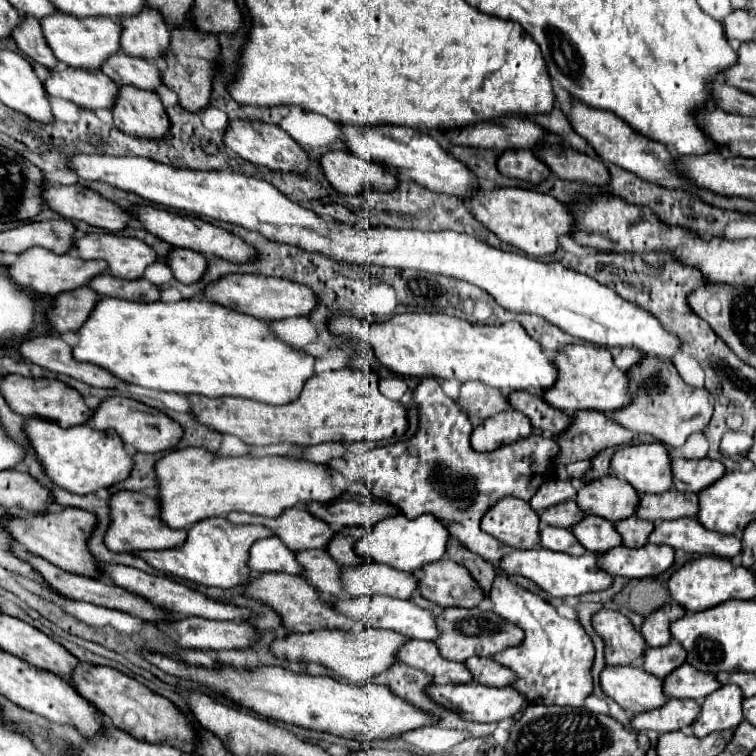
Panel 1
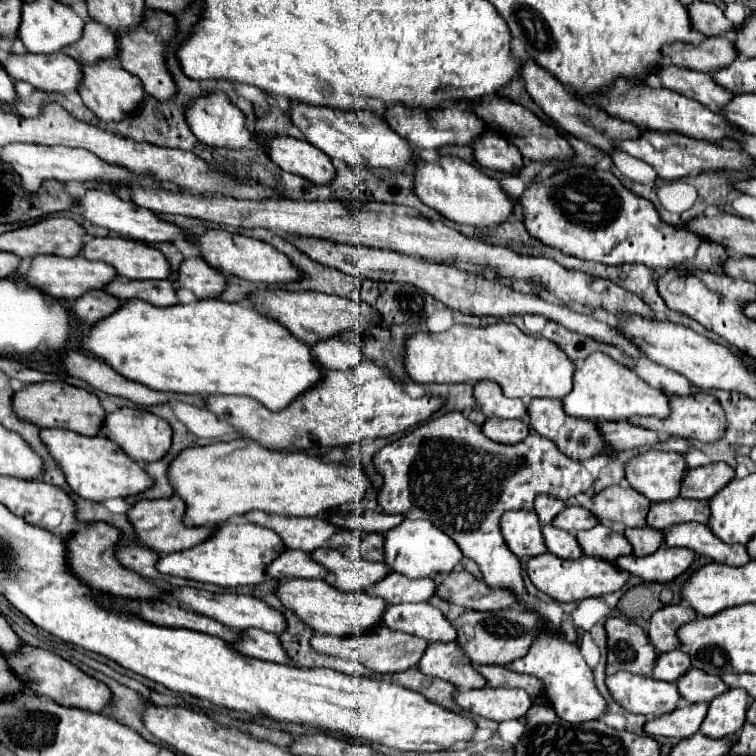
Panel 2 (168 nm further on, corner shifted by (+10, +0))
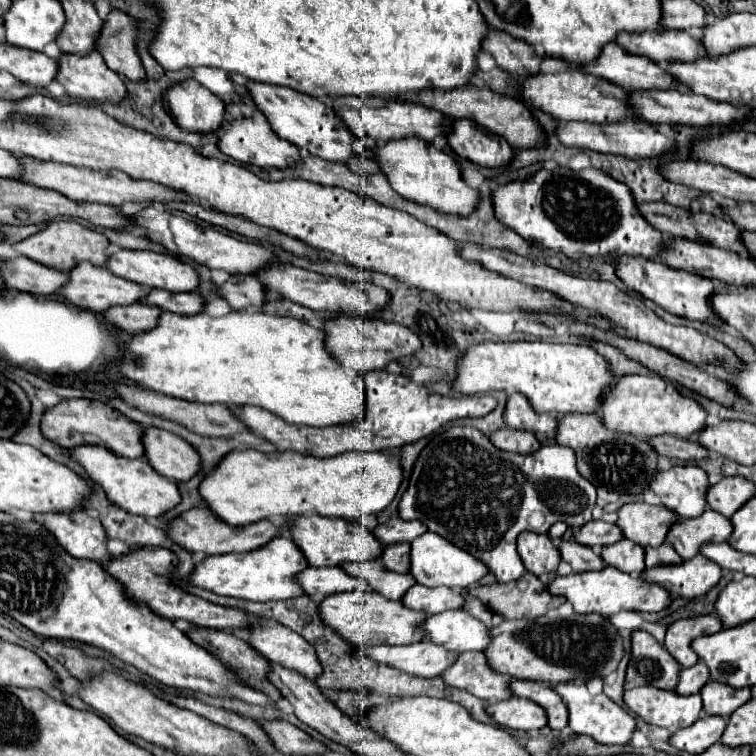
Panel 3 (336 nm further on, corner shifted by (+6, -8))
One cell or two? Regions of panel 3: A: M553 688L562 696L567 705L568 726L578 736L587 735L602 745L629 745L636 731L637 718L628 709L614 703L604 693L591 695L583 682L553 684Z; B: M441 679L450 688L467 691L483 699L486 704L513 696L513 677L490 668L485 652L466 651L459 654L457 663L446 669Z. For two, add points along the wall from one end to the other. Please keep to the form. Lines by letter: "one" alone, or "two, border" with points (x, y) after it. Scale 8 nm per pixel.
A: one
B: one

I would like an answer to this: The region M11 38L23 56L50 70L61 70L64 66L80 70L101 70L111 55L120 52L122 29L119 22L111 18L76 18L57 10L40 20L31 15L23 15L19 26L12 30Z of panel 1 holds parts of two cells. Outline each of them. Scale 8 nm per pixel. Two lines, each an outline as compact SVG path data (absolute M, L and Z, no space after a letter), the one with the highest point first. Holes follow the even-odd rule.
M57 10L39 22L48 48L64 66L80 70L101 70L103 63L121 50L122 29L117 20L107 17L76 18Z
M23 15L19 26L11 33L17 50L30 61L44 65L50 70L61 70L64 67L46 44L40 22L36 17Z

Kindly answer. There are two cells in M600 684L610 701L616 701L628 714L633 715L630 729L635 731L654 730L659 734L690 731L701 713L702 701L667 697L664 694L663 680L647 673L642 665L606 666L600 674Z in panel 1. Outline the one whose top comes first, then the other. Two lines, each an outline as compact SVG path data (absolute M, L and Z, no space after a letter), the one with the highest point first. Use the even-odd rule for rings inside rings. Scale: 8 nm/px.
M642 665L606 666L600 674L600 684L609 700L616 701L630 715L659 709L669 701L669 697L664 694L663 680L647 673Z
M669 698L664 706L633 715L630 729L639 732L654 730L659 734L673 731L690 731L701 713L703 702L693 699Z

